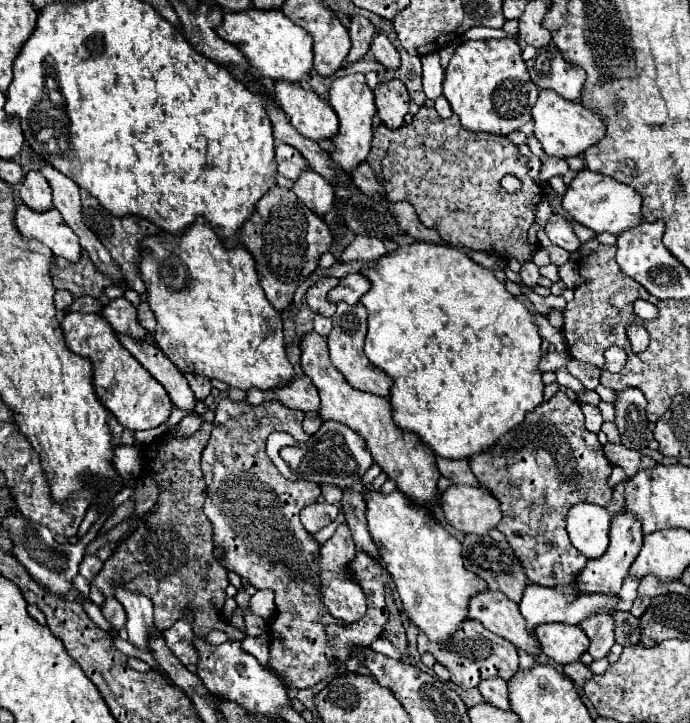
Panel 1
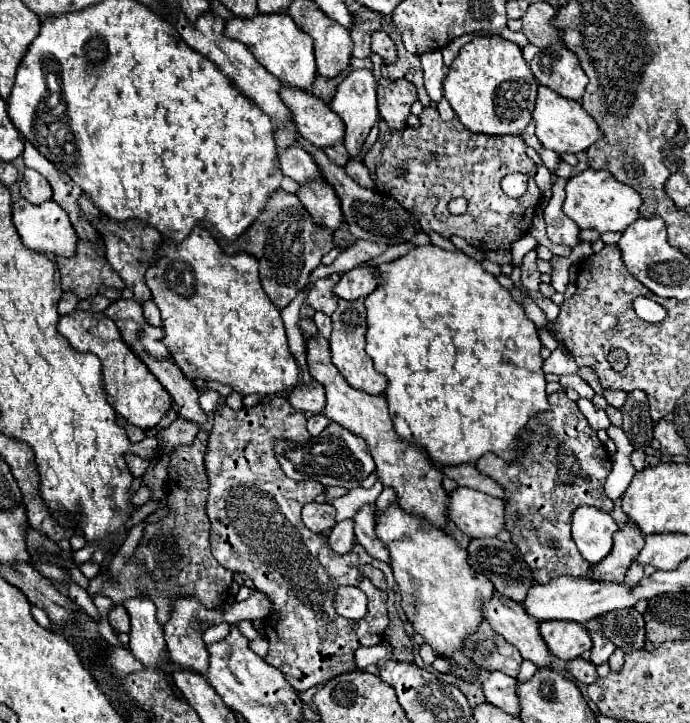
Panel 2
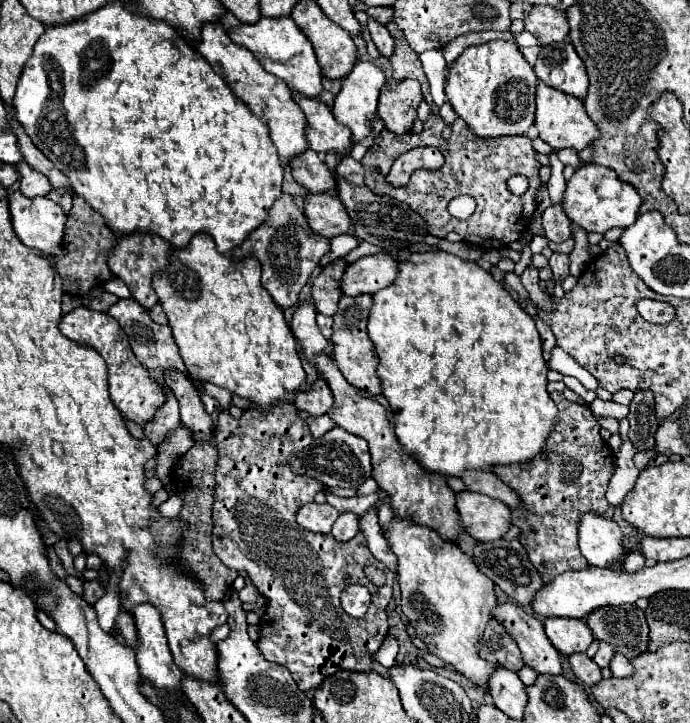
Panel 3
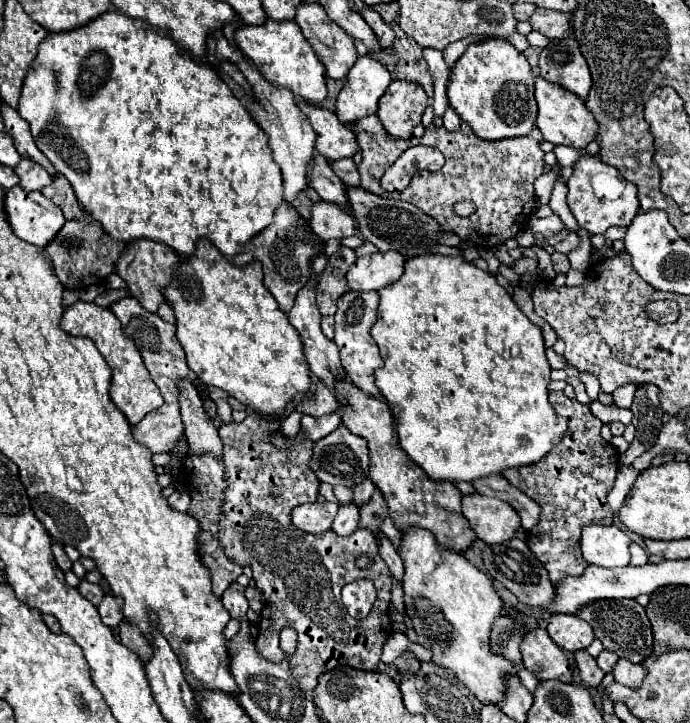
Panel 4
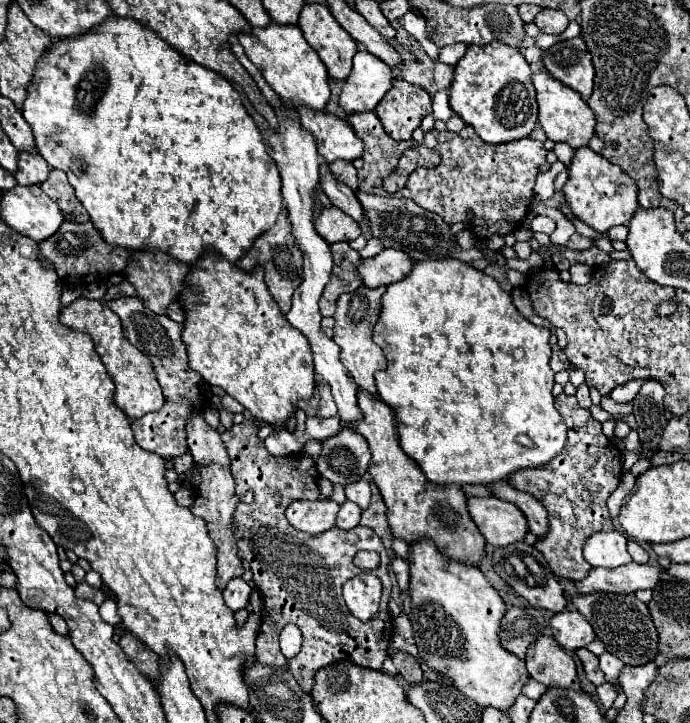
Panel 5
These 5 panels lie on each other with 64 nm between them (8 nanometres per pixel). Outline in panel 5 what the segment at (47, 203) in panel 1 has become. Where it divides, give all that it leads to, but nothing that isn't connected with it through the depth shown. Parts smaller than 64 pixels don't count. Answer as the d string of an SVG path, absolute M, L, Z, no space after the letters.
M38 152L18 154L18 172L14 174L18 184L40 184L48 178L50 166Z

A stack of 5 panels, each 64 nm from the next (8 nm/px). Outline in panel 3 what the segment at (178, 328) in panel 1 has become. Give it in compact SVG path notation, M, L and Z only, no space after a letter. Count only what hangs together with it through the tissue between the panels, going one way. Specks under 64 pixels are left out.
M196 234L188 248L174 250L170 258L168 268L154 278L152 286L168 316L190 378L212 382L256 406L272 406L296 394L298 388L306 384L306 372L302 368L296 338L284 320L282 310L276 308L276 302L260 284L260 262L256 258L246 258L242 262L230 260L216 250L216 244L208 234Z

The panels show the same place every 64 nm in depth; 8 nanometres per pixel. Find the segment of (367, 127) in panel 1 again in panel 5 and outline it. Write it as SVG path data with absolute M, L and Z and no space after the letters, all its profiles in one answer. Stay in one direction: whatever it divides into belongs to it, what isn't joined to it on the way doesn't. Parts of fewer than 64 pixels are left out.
M362 50L354 56L354 68L340 94L340 106L346 112L374 110L392 86L392 70L380 58Z

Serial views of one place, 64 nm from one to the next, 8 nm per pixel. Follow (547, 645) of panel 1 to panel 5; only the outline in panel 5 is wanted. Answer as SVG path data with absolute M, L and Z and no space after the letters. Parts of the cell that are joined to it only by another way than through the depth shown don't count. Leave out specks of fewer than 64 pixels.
M564 610L554 614L550 620L550 626L552 626L554 638L564 650L584 648L596 638L592 626L576 610Z

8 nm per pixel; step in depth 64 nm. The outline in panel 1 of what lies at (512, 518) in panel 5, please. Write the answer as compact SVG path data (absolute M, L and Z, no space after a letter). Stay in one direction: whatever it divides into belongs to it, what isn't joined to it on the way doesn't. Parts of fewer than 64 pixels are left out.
M452 484L442 492L440 506L446 520L464 534L484 536L500 524L502 510L500 502L480 488Z

